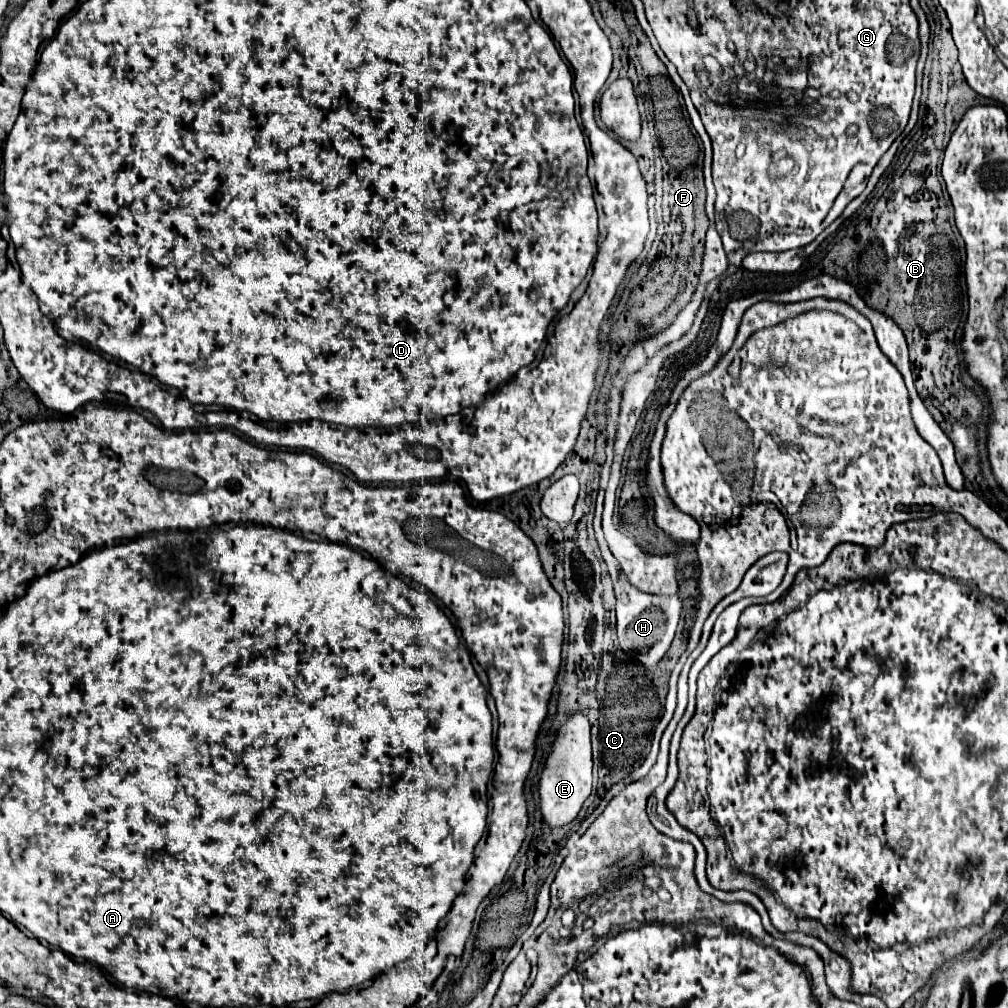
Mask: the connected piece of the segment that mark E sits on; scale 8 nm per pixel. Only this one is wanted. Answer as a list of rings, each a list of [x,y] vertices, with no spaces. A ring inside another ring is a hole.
[[[575,711],[557,729],[551,753],[545,761],[545,767],[537,785],[541,815],[547,827],[563,827],[579,815],[585,799],[591,795],[591,767],[593,767],[593,761],[591,761],[587,713]]]

